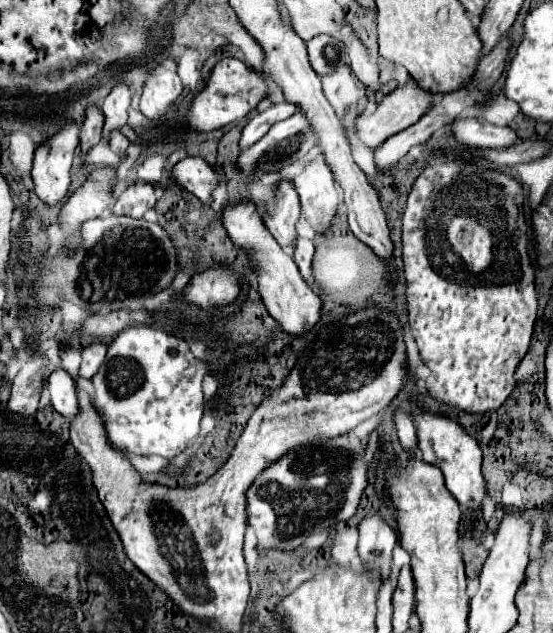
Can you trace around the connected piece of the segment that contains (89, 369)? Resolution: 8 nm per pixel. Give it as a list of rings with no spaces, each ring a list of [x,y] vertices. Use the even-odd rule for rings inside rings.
[[[93,343],[89,347],[83,349],[83,361],[79,367],[79,377],[83,379],[91,379],[97,375],[97,371],[101,369],[101,365],[105,363],[105,355],[107,355],[107,345],[103,343]]]

